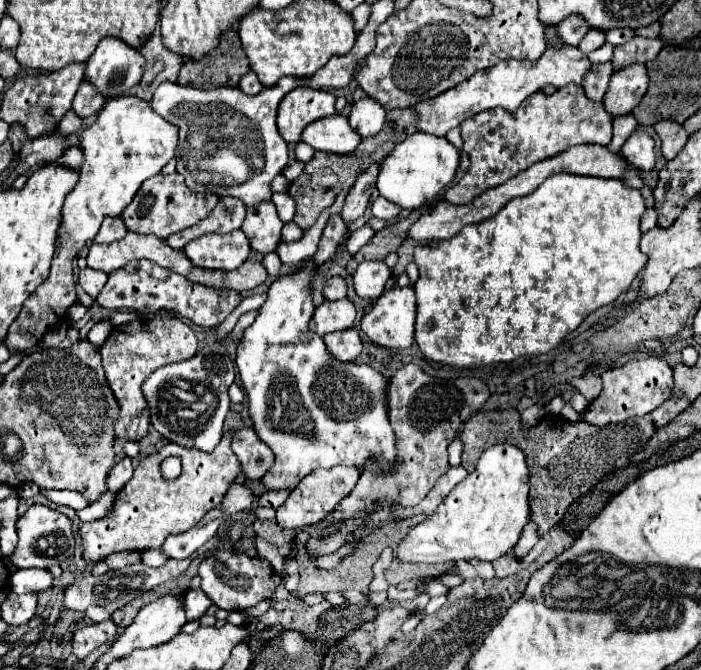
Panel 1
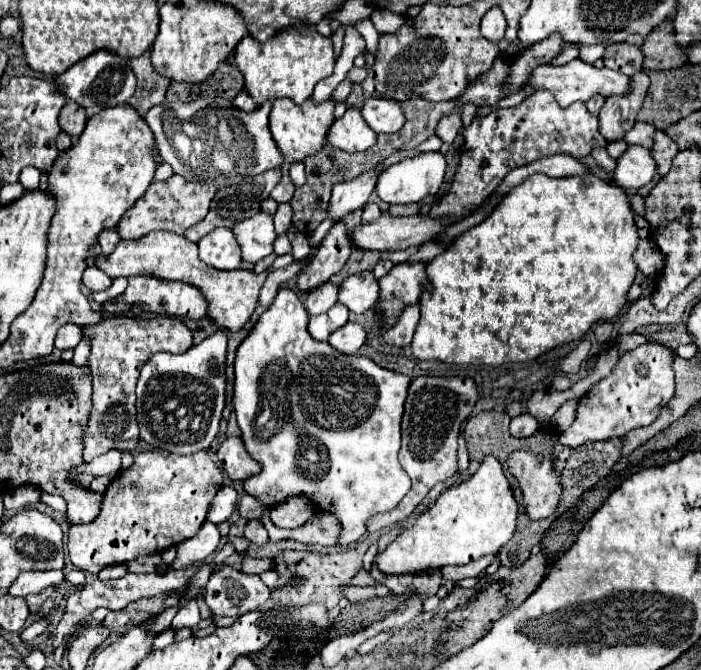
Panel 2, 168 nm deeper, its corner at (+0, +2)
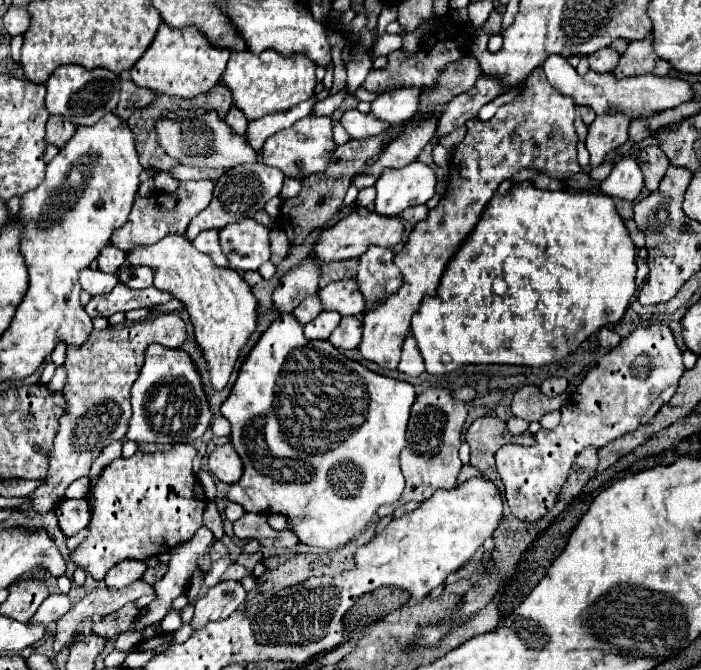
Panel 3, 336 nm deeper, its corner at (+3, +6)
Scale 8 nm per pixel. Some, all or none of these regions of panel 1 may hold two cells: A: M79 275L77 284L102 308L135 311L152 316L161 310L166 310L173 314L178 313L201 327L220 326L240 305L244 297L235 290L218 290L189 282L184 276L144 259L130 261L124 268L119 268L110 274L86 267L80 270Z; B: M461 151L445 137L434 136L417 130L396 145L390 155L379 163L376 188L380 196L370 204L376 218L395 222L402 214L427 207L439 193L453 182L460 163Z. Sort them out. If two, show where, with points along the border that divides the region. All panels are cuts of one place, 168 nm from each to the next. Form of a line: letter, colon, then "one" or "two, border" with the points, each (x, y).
A: two, border (107, 274), (105, 283), (95, 298)
B: two, border (380, 196), (382, 195), (395, 203), (404, 212)

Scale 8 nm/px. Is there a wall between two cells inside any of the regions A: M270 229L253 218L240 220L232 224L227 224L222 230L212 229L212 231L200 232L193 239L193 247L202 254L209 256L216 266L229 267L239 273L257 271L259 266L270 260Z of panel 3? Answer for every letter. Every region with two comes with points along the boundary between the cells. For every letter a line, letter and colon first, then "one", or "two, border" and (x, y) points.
A: two, border (220, 231), (217, 239), (220, 249), (228, 262), (228, 266)

